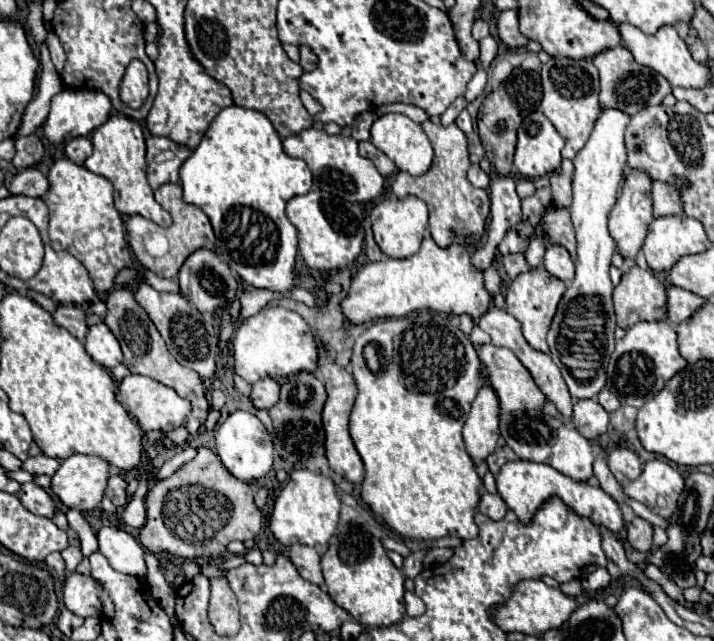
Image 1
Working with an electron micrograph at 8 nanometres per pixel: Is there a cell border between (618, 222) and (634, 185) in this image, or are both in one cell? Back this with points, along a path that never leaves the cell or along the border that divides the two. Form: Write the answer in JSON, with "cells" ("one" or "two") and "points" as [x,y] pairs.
{"cells":"one","points":[[626,200]]}

